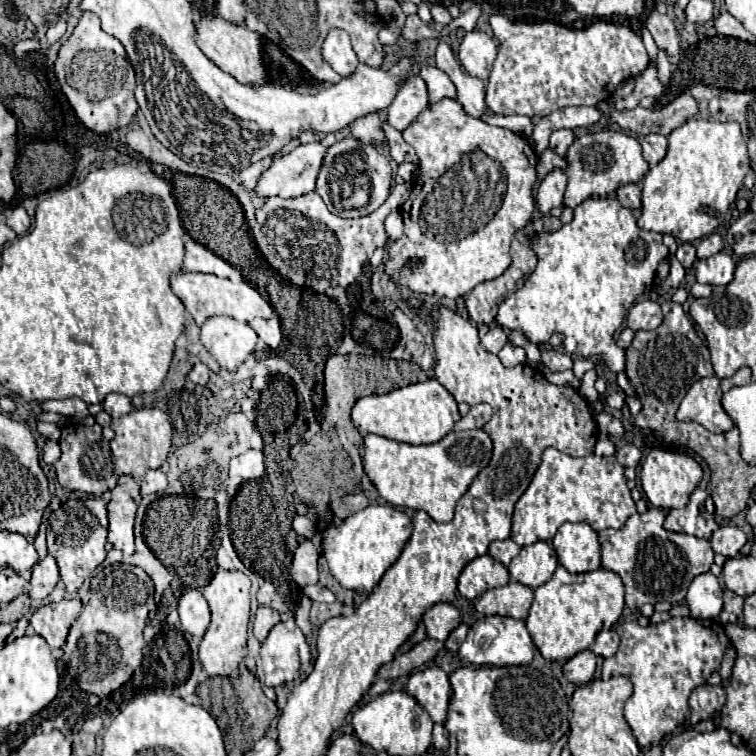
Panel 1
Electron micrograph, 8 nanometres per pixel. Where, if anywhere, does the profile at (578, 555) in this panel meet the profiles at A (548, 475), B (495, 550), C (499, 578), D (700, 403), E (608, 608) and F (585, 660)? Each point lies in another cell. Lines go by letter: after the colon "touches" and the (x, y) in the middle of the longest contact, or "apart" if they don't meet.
A: touches (575, 522)
B: apart
C: apart
D: apart
E: touches (577, 573)
F: apart

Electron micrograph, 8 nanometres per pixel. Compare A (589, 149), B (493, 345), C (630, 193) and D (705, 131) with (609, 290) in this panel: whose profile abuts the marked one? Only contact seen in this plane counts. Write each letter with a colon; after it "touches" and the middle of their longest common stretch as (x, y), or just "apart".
A: touches (593, 197)
B: touches (501, 326)
C: touches (623, 205)
D: touches (645, 229)

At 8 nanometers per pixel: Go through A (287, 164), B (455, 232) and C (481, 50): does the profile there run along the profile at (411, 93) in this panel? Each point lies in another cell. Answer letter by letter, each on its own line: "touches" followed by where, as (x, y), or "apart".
A: apart
B: touches (414, 118)
C: apart

